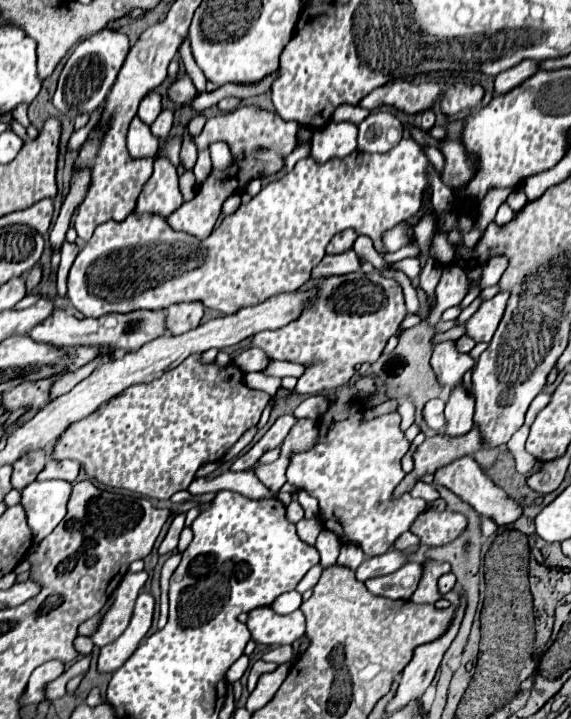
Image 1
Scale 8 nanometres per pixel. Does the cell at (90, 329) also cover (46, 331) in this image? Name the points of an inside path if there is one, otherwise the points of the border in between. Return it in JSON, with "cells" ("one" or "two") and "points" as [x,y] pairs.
{"cells":"one","points":[[68,329]]}

